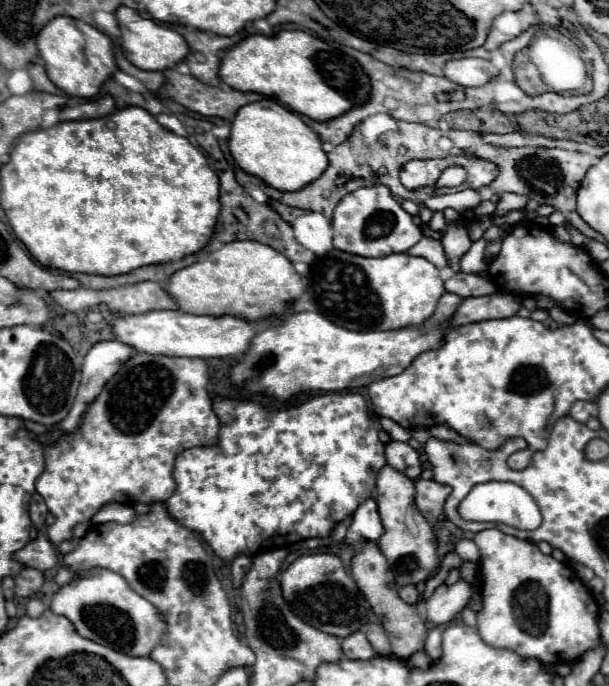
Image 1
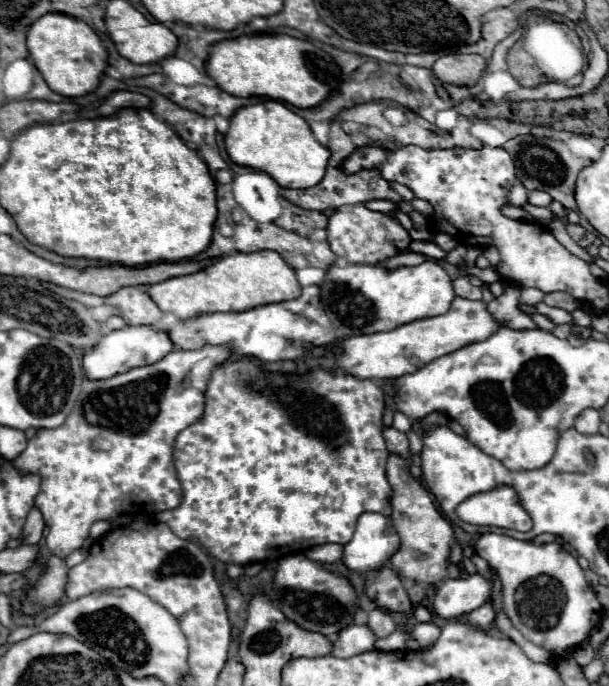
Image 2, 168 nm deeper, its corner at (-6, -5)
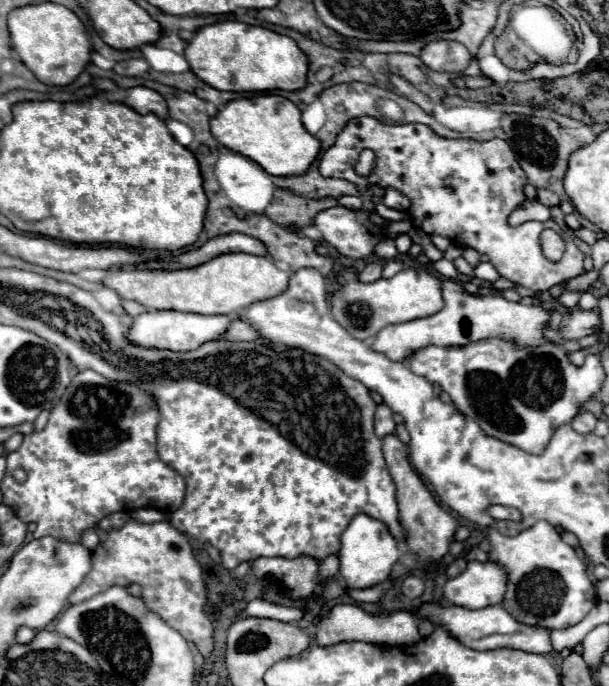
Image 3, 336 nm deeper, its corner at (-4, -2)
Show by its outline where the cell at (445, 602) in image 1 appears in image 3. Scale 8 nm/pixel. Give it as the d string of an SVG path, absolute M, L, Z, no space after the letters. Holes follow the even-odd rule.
M470 561L466 571L444 585L444 599L450 605L484 609L502 603L506 593L506 571L496 563Z

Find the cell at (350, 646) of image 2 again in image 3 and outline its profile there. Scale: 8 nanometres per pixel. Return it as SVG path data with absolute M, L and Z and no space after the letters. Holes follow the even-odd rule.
M336 605L324 621L316 625L316 643L320 647L330 647L346 641L366 641L376 645L409 646L418 643L422 637L418 633L418 619L408 611L384 611L380 615L370 615L356 605Z

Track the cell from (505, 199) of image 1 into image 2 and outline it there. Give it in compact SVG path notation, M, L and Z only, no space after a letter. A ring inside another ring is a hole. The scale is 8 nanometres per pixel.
M534 190L534 192L530 192L530 198L528 198L528 202L530 202L532 206L550 206L550 202L552 202L552 196L550 196L548 192Z

